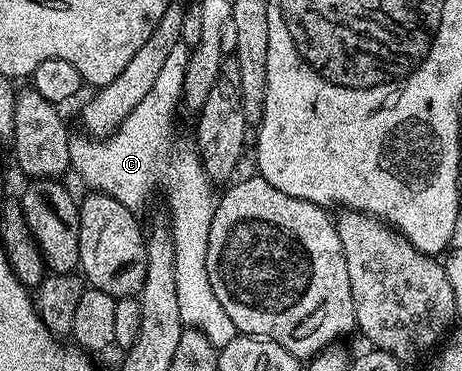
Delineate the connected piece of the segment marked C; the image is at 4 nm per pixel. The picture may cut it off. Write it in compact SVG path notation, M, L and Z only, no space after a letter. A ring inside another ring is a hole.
M182 42L172 45L156 85L152 85L148 97L128 113L117 131L105 137L71 138L70 165L90 186L91 192L99 191L108 197L116 197L120 205L129 211L141 212L150 194L162 186L166 190L166 203L170 206L168 226L174 238L176 257L176 298L180 305L180 317L187 328L199 331L215 349L221 349L239 336L232 317L224 313L216 293L212 293L212 281L208 281L208 233L212 229L212 217L216 206L215 184L208 177L197 150L174 143L174 114L180 111L184 73L188 69L190 48Z

